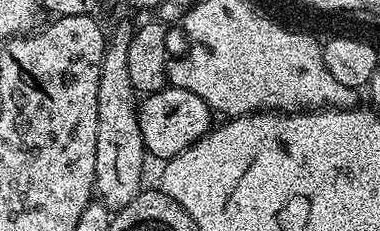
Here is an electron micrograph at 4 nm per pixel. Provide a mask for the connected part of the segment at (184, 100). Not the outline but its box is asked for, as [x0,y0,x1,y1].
[138,85,215,163]

